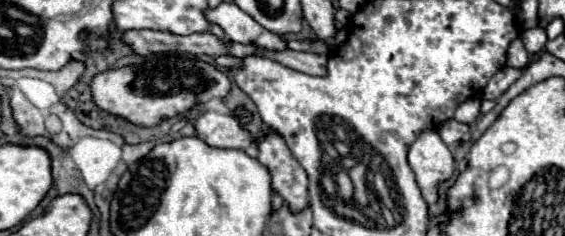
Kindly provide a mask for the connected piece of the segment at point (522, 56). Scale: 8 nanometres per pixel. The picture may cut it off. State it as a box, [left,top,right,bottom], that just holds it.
[507,37,529,67]

